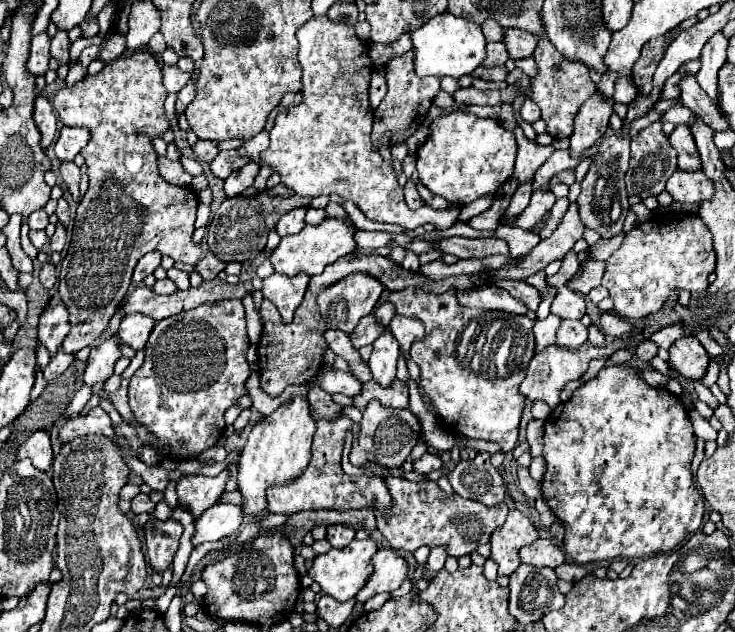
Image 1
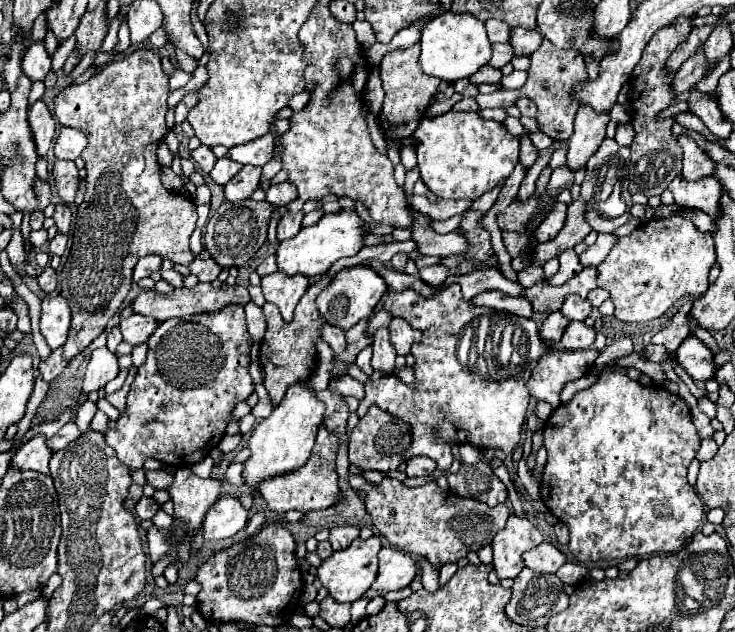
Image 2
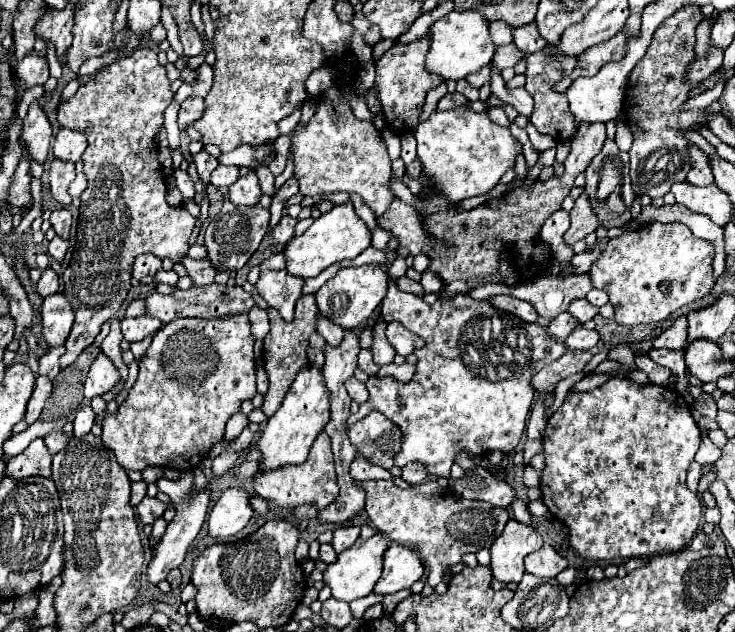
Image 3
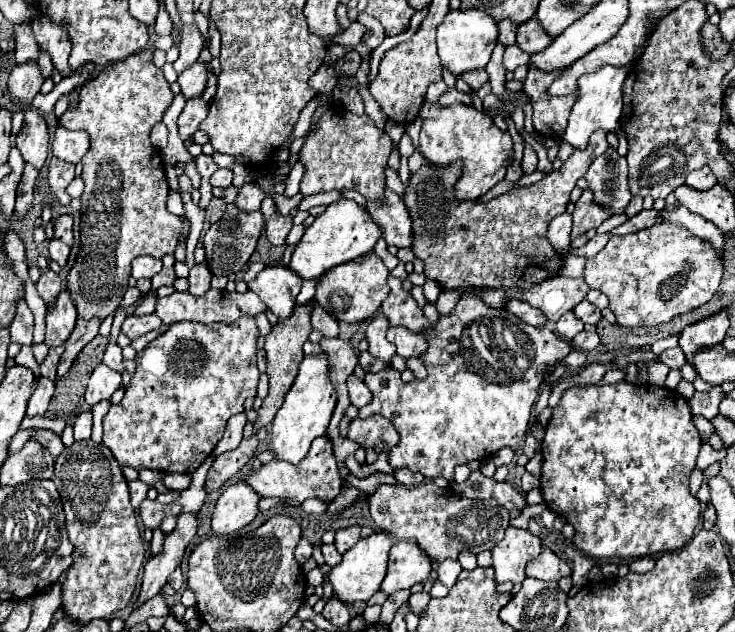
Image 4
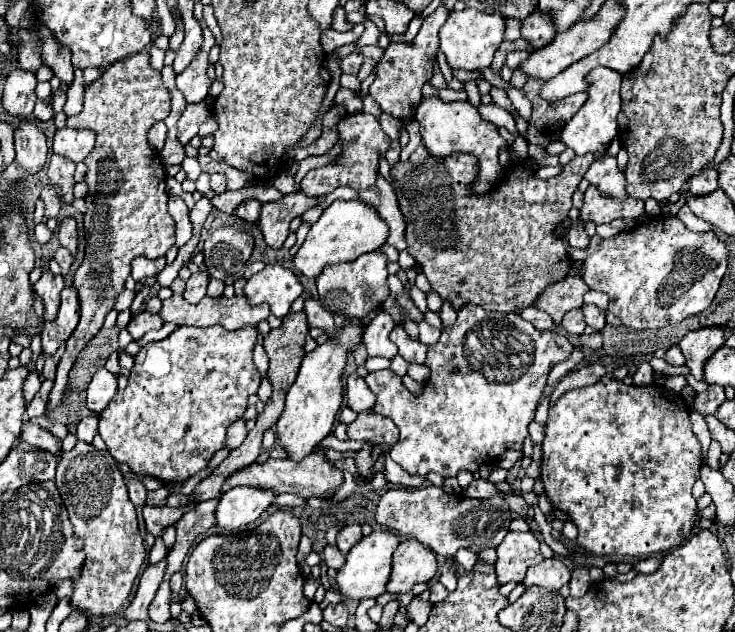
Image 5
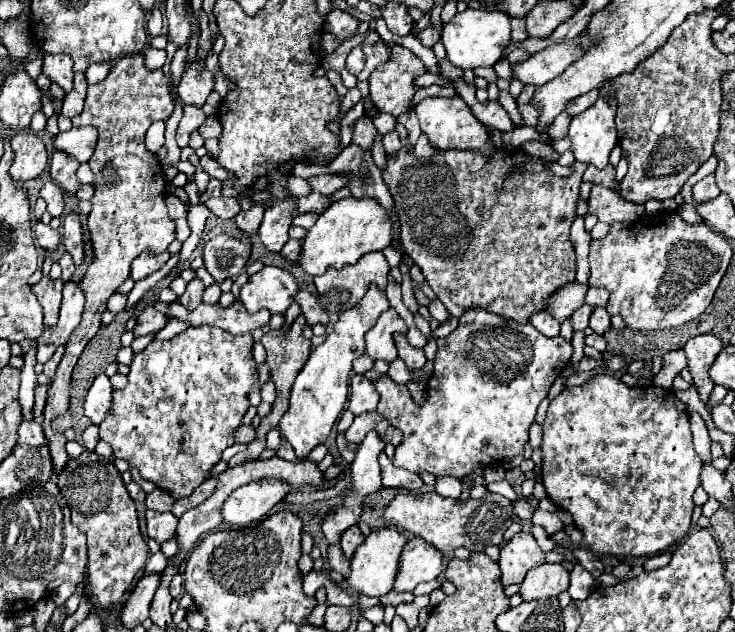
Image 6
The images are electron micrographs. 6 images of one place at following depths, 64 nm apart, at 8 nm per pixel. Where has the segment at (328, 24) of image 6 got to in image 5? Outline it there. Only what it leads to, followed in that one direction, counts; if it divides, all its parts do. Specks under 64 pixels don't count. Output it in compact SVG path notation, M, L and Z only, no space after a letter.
M338 6L338 8L336 8L336 12L334 12L332 28L334 28L334 30L338 30L338 32L346 32L346 30L350 30L350 28L352 28L352 24L350 24L350 22L346 20L346 16L344 16L344 8L342 8L342 6Z

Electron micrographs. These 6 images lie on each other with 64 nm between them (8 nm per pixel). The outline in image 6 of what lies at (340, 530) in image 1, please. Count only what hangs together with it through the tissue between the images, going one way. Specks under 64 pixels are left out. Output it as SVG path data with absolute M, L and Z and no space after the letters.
M354 524L354 526L350 526L350 528L342 534L342 538L340 538L340 548L342 548L344 556L350 558L352 552L356 550L356 546L360 546L362 542L364 542L364 536L362 536L358 524Z

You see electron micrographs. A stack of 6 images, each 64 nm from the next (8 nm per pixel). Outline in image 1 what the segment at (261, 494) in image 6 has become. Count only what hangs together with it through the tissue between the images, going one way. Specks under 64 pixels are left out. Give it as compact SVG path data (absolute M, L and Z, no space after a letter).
M214 504L208 508L200 518L194 520L194 536L192 546L200 546L204 542L216 542L224 536L236 534L236 530L242 524L240 506L234 504Z

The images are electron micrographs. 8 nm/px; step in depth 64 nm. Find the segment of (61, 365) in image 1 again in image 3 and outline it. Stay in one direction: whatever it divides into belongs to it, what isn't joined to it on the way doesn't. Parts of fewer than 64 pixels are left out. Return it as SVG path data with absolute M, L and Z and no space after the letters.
M60 346L60 348L50 348L48 350L48 354L44 354L42 358L40 358L40 374L42 376L46 376L48 380L54 380L56 376L58 376L58 372L62 370L60 368L60 356L64 354L64 346Z

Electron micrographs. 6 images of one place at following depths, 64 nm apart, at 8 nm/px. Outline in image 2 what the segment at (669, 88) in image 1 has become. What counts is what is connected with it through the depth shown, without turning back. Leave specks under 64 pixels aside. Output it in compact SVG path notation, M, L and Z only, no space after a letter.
M700 50L700 54L688 58L680 70L674 74L672 78L672 92L678 96L682 92L688 92L688 88L692 84L696 84L700 80L700 76L704 76L704 54Z

